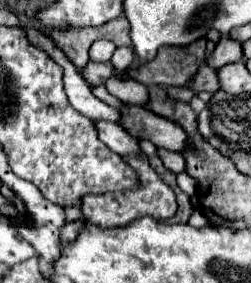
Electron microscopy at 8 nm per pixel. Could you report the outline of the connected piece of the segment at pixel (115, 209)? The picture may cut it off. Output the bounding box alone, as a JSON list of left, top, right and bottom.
[59,157,177,247]

